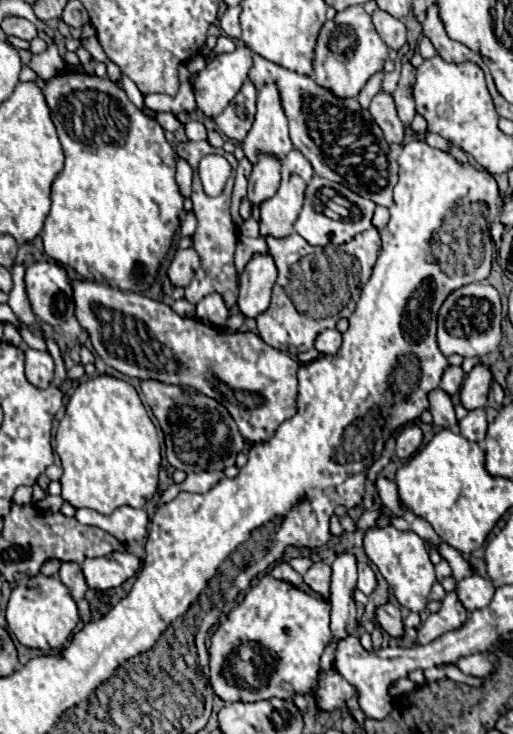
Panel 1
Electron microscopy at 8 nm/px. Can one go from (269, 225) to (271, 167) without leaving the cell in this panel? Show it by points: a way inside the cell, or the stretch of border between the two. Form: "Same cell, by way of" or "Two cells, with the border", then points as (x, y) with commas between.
Two cells, with the border (258, 205), (261, 205), (261, 202), (264, 202), (265, 200), (272, 198), (277, 193), (277, 190), (279, 189), (281, 183), (282, 159)

